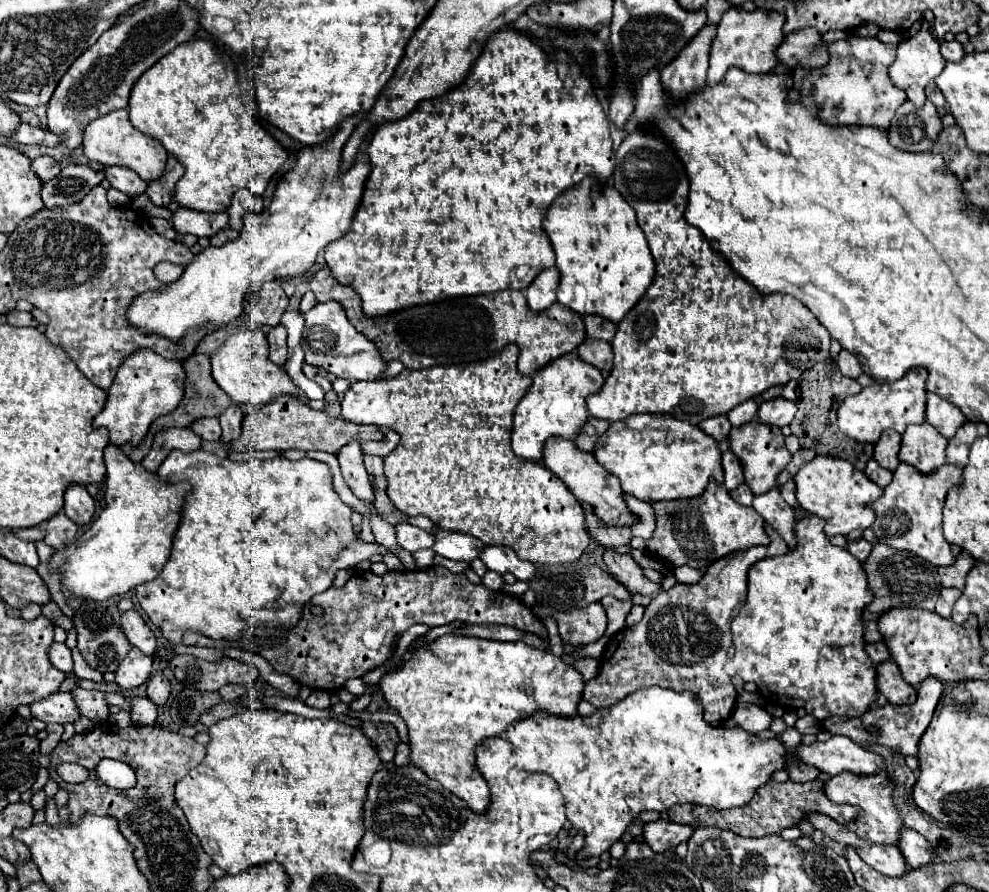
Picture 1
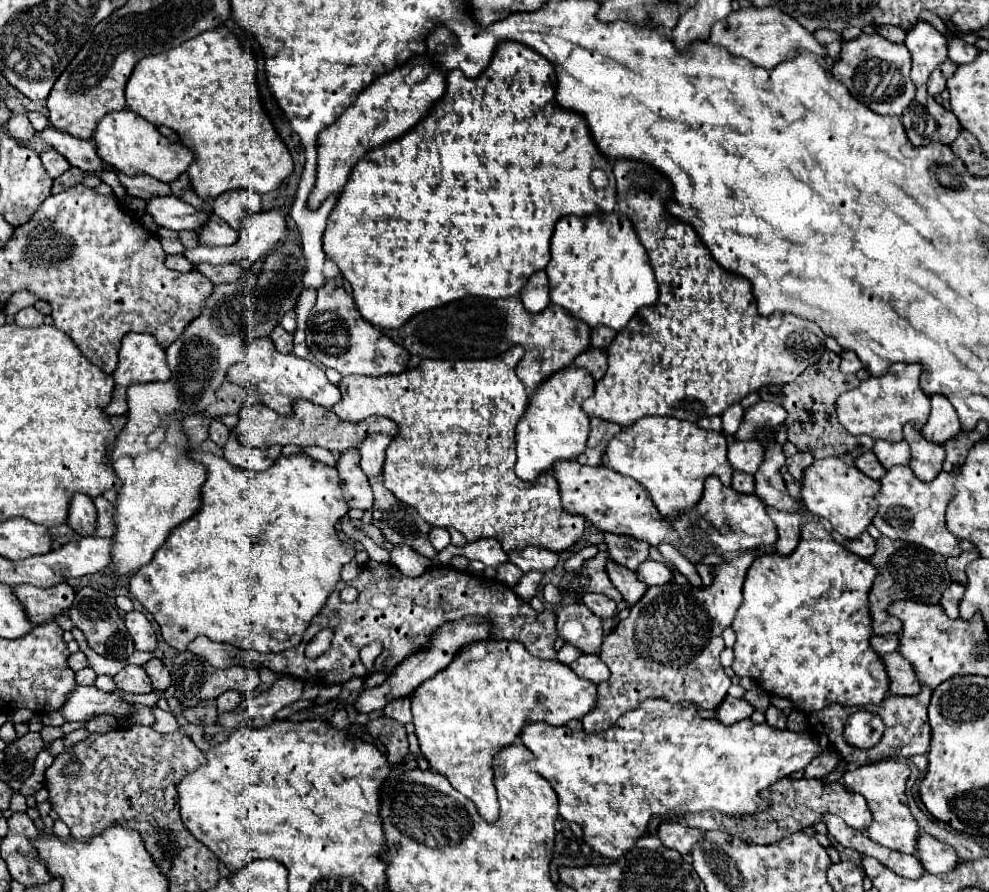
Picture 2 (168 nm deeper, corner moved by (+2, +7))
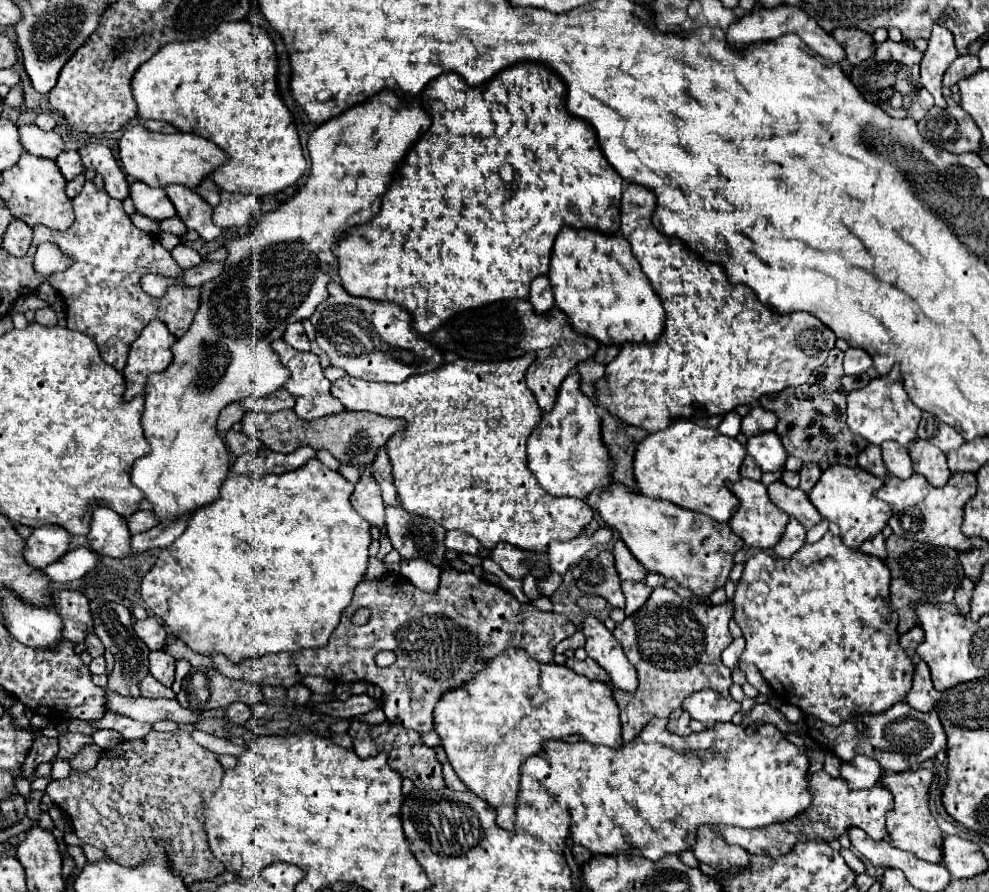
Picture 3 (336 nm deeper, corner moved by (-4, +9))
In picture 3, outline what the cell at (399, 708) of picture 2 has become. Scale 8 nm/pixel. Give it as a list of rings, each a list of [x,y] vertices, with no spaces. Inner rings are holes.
[[[454,569],[442,573],[440,587],[432,595],[420,591],[402,575],[386,573],[386,577],[378,581],[364,579],[356,587],[356,597],[360,601],[350,603],[344,611],[328,645],[310,651],[310,655],[304,655],[302,651],[276,653],[246,659],[238,665],[232,665],[224,655],[212,655],[212,659],[222,675],[248,683],[256,681],[260,685],[280,685],[288,689],[302,683],[306,675],[320,675],[336,683],[366,681],[378,685],[384,693],[382,711],[388,721],[428,733],[434,729],[432,711],[440,701],[440,695],[452,691],[452,687],[460,687],[460,683],[468,683],[472,675],[484,669],[490,659],[504,653],[504,649],[524,649],[532,659],[550,663],[554,647],[576,633],[574,623],[566,615],[544,613],[530,603],[518,603],[498,585],[484,581],[474,573],[458,573]],[[366,605],[370,609],[368,623],[354,625],[354,613]],[[384,649],[396,653],[396,663],[380,669],[374,663],[374,655]]]

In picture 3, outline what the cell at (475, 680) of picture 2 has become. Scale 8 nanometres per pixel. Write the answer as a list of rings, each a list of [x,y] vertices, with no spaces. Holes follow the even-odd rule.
[[[508,649],[508,651],[504,651],[504,653],[498,655],[496,659],[488,661],[486,669],[480,671],[480,673],[478,673],[472,681],[468,681],[464,687],[460,687],[460,689],[456,689],[456,691],[452,691],[452,693],[446,693],[446,695],[440,699],[440,703],[436,705],[436,709],[434,709],[434,725],[436,725],[434,729],[436,729],[438,735],[442,737],[442,747],[444,747],[446,755],[448,755],[448,761],[452,763],[456,775],[468,785],[470,791],[474,791],[478,797],[482,797],[484,801],[488,801],[488,803],[496,809],[496,813],[498,813],[498,815],[496,815],[496,823],[498,823],[500,827],[508,829],[508,831],[514,827],[514,821],[516,821],[516,813],[514,813],[514,811],[516,811],[518,785],[520,785],[520,765],[522,765],[528,757],[538,755],[538,753],[544,749],[546,741],[550,741],[550,739],[564,739],[564,737],[568,737],[568,735],[580,735],[580,739],[584,739],[584,741],[588,741],[588,743],[594,743],[594,745],[608,745],[608,747],[612,747],[612,749],[622,747],[618,705],[616,705],[616,701],[614,701],[614,695],[612,695],[612,689],[610,689],[608,683],[592,681],[592,679],[588,679],[588,677],[582,677],[582,675],[574,673],[572,669],[568,669],[566,665],[556,665],[556,663],[544,663],[544,665],[540,665],[540,663],[536,663],[526,651],[520,651],[520,649]]]

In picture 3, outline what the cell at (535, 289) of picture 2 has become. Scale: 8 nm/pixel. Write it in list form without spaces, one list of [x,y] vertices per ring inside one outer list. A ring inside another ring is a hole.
[[[540,275],[532,281],[530,287],[530,303],[534,307],[536,313],[544,313],[554,305],[554,295],[552,295],[552,287],[546,275]]]

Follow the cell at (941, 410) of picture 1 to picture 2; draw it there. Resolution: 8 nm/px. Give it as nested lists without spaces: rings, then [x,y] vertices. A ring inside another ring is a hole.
[[[930,395],[930,401],[932,401],[932,411],[928,421],[922,425],[922,433],[936,443],[944,443],[952,439],[962,427],[956,409],[950,405],[950,401],[946,401],[946,397]]]

